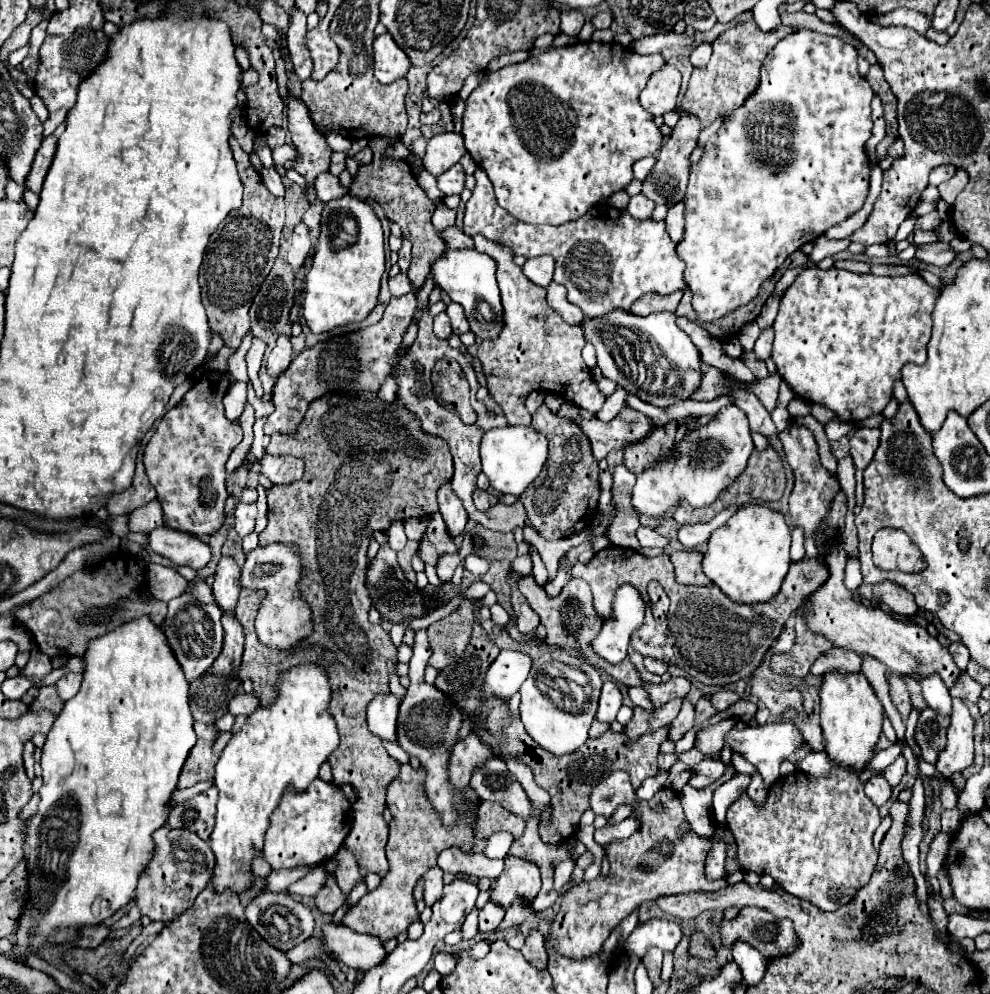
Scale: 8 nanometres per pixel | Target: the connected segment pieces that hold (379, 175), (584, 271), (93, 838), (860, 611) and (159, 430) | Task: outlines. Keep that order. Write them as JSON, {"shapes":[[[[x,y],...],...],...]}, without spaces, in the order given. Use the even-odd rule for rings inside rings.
{"shapes":[[[[390,136],[368,138],[368,146],[370,146],[374,158],[372,158],[370,164],[358,168],[358,174],[352,180],[350,192],[352,192],[352,196],[364,198],[364,200],[366,198],[376,200],[384,208],[386,218],[390,222],[400,224],[402,236],[412,242],[412,260],[410,260],[406,276],[412,282],[414,290],[420,290],[424,286],[424,282],[426,282],[430,264],[446,250],[446,244],[444,244],[444,240],[440,238],[440,234],[434,230],[434,226],[430,222],[432,212],[434,212],[434,202],[428,200],[426,194],[422,192],[422,188],[418,186],[410,164],[406,164],[406,160],[386,156],[386,150],[390,146],[394,146],[394,144],[398,144],[398,142],[400,142],[398,136],[396,138],[390,138]]],[[[482,168],[474,172],[476,186],[472,190],[470,200],[466,202],[464,212],[464,234],[468,236],[484,236],[496,244],[502,244],[512,250],[516,256],[532,258],[536,254],[550,254],[556,260],[556,270],[552,280],[562,284],[566,288],[568,302],[580,306],[588,318],[600,318],[606,316],[612,310],[628,310],[642,294],[654,292],[660,296],[672,294],[676,290],[684,290],[684,262],[676,254],[676,244],[670,240],[664,222],[652,222],[652,220],[636,220],[626,210],[616,210],[612,206],[600,204],[594,206],[588,214],[582,218],[564,224],[564,226],[532,226],[518,222],[514,216],[510,216],[504,208],[498,206],[494,188]]],[[[142,616],[142,618],[138,618],[138,620],[132,620],[132,622],[128,622],[128,624],[124,624],[124,626],[120,626],[120,628],[116,628],[116,630],[112,630],[112,632],[108,632],[106,636],[102,636],[102,638],[98,638],[98,640],[92,640],[92,644],[88,646],[88,650],[86,650],[86,654],[84,654],[84,662],[86,662],[86,670],[84,670],[84,680],[82,680],[82,688],[80,688],[80,692],[72,698],[72,700],[68,700],[66,704],[64,704],[64,710],[60,712],[60,716],[56,718],[56,722],[54,722],[54,726],[52,726],[52,730],[48,732],[48,736],[46,736],[46,744],[44,744],[44,748],[42,748],[42,760],[40,760],[40,764],[42,764],[42,778],[44,778],[44,786],[40,788],[40,808],[38,808],[38,812],[30,818],[30,820],[26,820],[26,828],[24,828],[24,858],[26,858],[26,864],[28,864],[28,874],[29,875],[29,894],[30,896],[36,896],[36,898],[43,897],[45,895],[52,896],[52,903],[48,904],[48,906],[41,907],[39,902],[34,903],[34,906],[27,906],[22,912],[22,916],[20,916],[20,920],[18,920],[18,928],[16,928],[16,940],[14,940],[14,950],[12,950],[12,958],[14,960],[24,960],[28,954],[40,954],[40,950],[44,948],[44,946],[66,946],[66,944],[74,944],[74,940],[78,940],[80,938],[80,930],[84,928],[84,926],[92,926],[92,924],[100,924],[100,922],[104,922],[106,918],[110,918],[112,914],[116,914],[120,908],[124,908],[130,900],[132,900],[132,896],[134,896],[134,890],[136,890],[136,882],[138,882],[138,878],[140,878],[140,874],[142,874],[142,870],[146,870],[146,866],[150,864],[150,860],[152,860],[152,856],[154,856],[154,838],[152,838],[152,834],[154,834],[154,830],[158,830],[158,828],[162,828],[166,822],[168,822],[168,804],[170,804],[170,800],[172,800],[172,792],[176,790],[176,782],[178,782],[178,776],[180,776],[180,770],[182,770],[182,766],[184,766],[184,760],[188,758],[188,752],[192,750],[192,746],[196,744],[196,734],[194,734],[194,728],[192,728],[192,724],[194,724],[194,720],[192,720],[192,712],[190,712],[190,704],[188,704],[188,680],[184,678],[184,672],[182,672],[182,668],[180,668],[180,664],[176,662],[176,658],[174,658],[174,654],[172,654],[172,650],[170,650],[170,646],[168,646],[168,642],[166,642],[166,638],[164,638],[164,632],[160,630],[160,628],[156,628],[152,622],[150,622],[150,618],[148,616]]],[[[841,545],[833,546],[825,557],[829,564],[830,578],[828,582],[804,604],[806,624],[812,632],[826,636],[834,646],[854,650],[858,654],[870,654],[876,660],[884,662],[890,674],[896,676],[930,676],[938,674],[942,682],[952,688],[962,670],[954,664],[950,652],[928,634],[926,628],[904,622],[900,618],[888,616],[882,610],[874,610],[862,602],[856,602],[852,592],[844,584],[846,552]]],[[[220,372],[204,374],[202,380],[188,390],[188,396],[184,396],[184,400],[170,412],[166,412],[166,416],[160,420],[142,458],[148,480],[154,486],[156,498],[164,510],[164,524],[168,528],[188,532],[198,538],[206,538],[214,534],[224,522],[224,504],[228,498],[224,466],[232,448],[236,448],[236,444],[240,444],[242,440],[240,424],[224,416],[222,398],[228,392],[228,388],[230,388],[230,380],[224,374]]]]}

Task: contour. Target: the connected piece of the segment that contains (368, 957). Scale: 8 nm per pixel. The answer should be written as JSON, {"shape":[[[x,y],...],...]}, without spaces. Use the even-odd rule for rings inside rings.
{"shape":[[[324,924],[324,942],[328,944],[328,950],[336,954],[346,966],[356,970],[368,970],[380,964],[384,960],[386,950],[376,936],[358,934],[346,926],[336,924]]]}

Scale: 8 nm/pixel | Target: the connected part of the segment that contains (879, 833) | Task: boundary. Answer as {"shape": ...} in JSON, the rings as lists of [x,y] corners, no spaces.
{"shape":[[[886,816],[886,818],[882,818],[882,822],[880,822],[880,826],[876,828],[876,832],[874,832],[874,848],[878,850],[878,846],[880,846],[880,842],[882,842],[882,838],[884,838],[884,834],[888,832],[888,828],[892,825],[892,818],[890,816]]]}

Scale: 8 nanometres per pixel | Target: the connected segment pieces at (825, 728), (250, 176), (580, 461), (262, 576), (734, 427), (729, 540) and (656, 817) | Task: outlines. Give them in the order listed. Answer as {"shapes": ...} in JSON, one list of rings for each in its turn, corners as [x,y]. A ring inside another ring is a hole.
{"shapes":[[[[824,674],[820,688],[820,726],[824,736],[824,752],[842,768],[864,768],[872,760],[874,746],[882,732],[882,704],[868,680],[858,674]]],[[[232,136],[230,150],[234,154],[238,174],[244,184],[244,200],[242,206],[234,214],[230,214],[224,224],[220,224],[216,234],[210,236],[198,278],[202,286],[202,304],[206,308],[210,328],[222,334],[226,346],[238,348],[242,338],[250,332],[248,310],[252,298],[258,294],[260,284],[268,276],[278,254],[280,232],[284,226],[284,200],[272,196],[266,190],[266,186],[260,182],[260,174],[250,164],[248,154]]],[[[540,406],[532,416],[532,426],[548,438],[548,460],[540,476],[524,490],[518,498],[528,514],[530,526],[546,540],[568,538],[576,532],[586,530],[596,514],[600,496],[600,468],[598,460],[592,456],[592,448],[584,432],[572,420],[560,420],[546,406]]],[[[276,542],[268,546],[258,546],[246,554],[246,562],[242,568],[242,586],[264,588],[267,592],[260,604],[254,624],[258,640],[264,646],[278,648],[278,650],[290,650],[312,634],[310,604],[302,598],[298,590],[300,576],[302,576],[302,562],[300,562],[298,548],[294,544]]],[[[730,404],[716,414],[714,422],[710,422],[708,426],[704,426],[696,432],[690,432],[680,442],[680,454],[682,454],[680,460],[677,458],[677,453],[672,453],[666,458],[666,462],[658,462],[652,468],[648,468],[646,472],[642,472],[632,490],[630,504],[640,514],[648,514],[648,516],[656,516],[656,518],[662,518],[668,510],[672,510],[682,500],[686,500],[692,508],[710,506],[720,496],[720,492],[732,480],[736,480],[736,476],[740,472],[744,472],[752,450],[754,450],[754,442],[750,438],[748,418],[744,416],[744,412],[740,408]],[[706,446],[710,446],[712,450],[718,452],[716,462],[704,460],[710,456],[710,452],[704,450]]],[[[764,506],[740,508],[724,526],[716,528],[704,552],[702,572],[736,604],[768,602],[788,574],[790,566],[790,530],[780,512]]],[[[662,788],[652,800],[638,802],[636,814],[642,818],[640,828],[628,840],[612,842],[608,846],[610,874],[570,888],[562,896],[560,910],[552,922],[552,936],[546,940],[546,948],[552,948],[558,956],[568,956],[570,960],[594,956],[600,952],[600,946],[612,928],[642,902],[670,894],[714,892],[726,886],[726,880],[708,882],[704,876],[704,860],[712,846],[712,838],[700,838],[690,830],[684,840],[678,840],[678,826],[686,818],[674,790]]]]}

